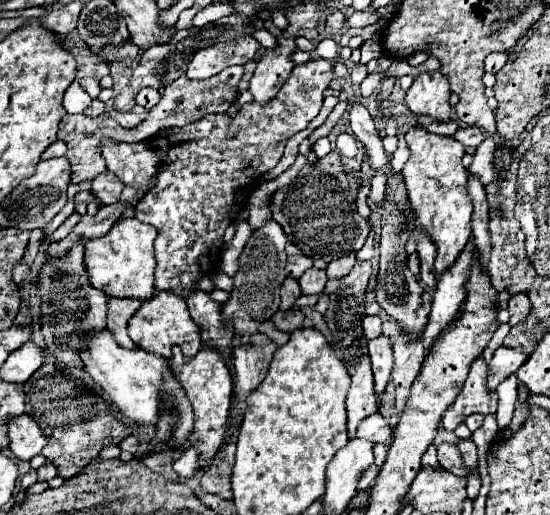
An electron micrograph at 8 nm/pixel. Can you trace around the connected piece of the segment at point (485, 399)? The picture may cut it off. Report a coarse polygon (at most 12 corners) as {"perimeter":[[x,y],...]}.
{"perimeter":[[486,363],[468,379],[446,409],[442,427],[454,431],[468,415],[494,415],[496,391],[486,391]]}

